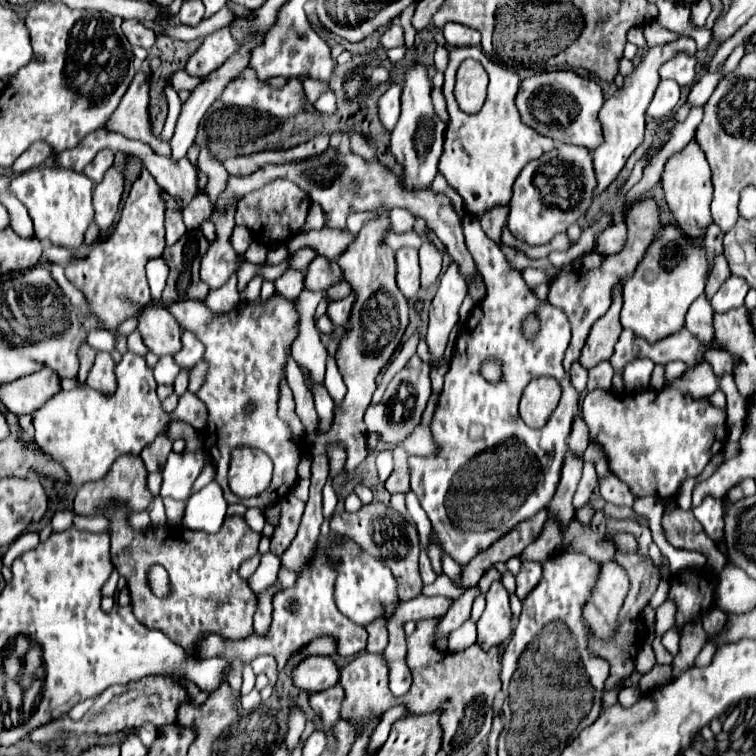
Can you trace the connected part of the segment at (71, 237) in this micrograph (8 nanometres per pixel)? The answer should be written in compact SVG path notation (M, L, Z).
M49 164L33 168L9 182L9 190L29 210L29 216L33 218L35 236L39 240L49 240L51 244L69 250L75 250L83 244L83 234L93 220L93 186L95 184L83 172L53 168Z

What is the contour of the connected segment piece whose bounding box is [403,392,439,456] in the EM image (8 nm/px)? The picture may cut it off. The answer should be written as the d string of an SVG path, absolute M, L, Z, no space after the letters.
M434 392L421 416L421 424L415 426L415 432L411 432L411 436L407 436L407 440L403 442L403 448L407 454L417 454L417 456L425 456L429 454L435 444L431 440L431 432L429 432L429 424L433 418L433 412L437 407L437 402L439 399L439 393Z

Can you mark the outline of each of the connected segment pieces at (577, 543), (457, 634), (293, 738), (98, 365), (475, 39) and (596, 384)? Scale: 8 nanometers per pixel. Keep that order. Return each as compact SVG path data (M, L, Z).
M571 520L565 526L563 548L583 552L585 556L591 556L591 560L597 560L599 564L603 564L615 556L615 546L611 542L589 532L589 526L579 524L577 520Z
M467 620L461 628L453 630L449 634L449 652L461 652L465 648L469 648L471 644L475 644L477 634L475 634L475 624L471 620Z
M293 706L291 708L291 720L289 720L289 734L287 734L287 740L285 740L289 752L293 752L293 748L297 746L303 728L305 728L305 716L297 706Z
M97 352L93 368L89 370L85 384L89 388L95 388L95 390L105 392L105 394L115 392L115 386L117 386L115 384L115 362L113 362L109 352Z
M447 22L443 26L443 36L447 40L447 44L451 48L459 48L459 46L479 46L481 42L481 34L469 26L457 24L457 22Z
M601 362L595 368L589 370L589 384L587 390L595 390L595 388L603 388L609 390L611 388L611 378L613 378L613 368L609 362Z

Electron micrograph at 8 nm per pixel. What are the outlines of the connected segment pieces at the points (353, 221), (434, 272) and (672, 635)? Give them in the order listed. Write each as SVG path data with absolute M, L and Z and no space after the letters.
M353 212L349 218L347 218L347 230L351 232L351 234L357 234L369 220L373 220L373 218L377 218L377 216L381 216L379 212Z
M425 242L419 248L419 262L421 262L421 288L431 288L441 274L441 254Z
M671 628L671 630L667 630L665 634L663 634L663 646L669 650L669 654L677 654L679 652L679 632L675 630L675 628Z

